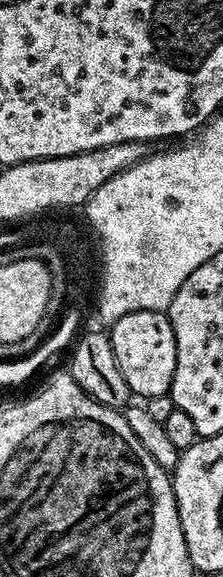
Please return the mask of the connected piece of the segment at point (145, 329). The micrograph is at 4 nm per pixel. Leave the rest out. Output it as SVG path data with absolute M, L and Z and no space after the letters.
M135 310L112 321L107 335L111 350L115 350L115 362L127 378L127 386L134 397L148 398L168 393L175 374L175 330L165 312Z

